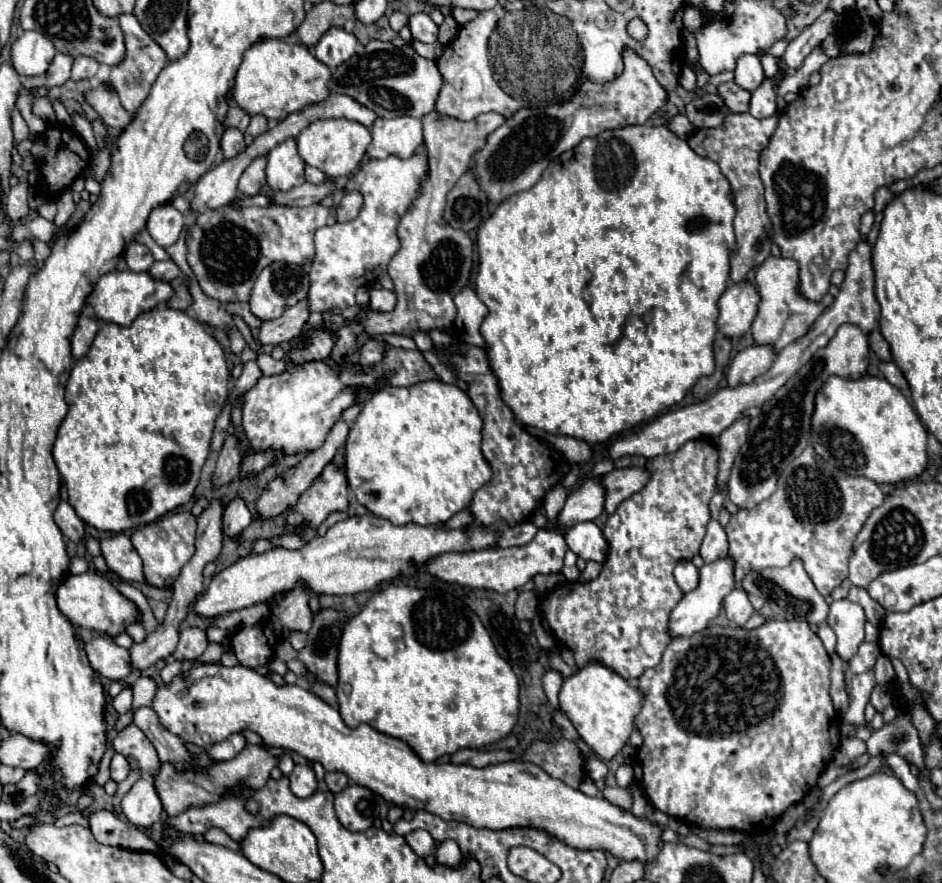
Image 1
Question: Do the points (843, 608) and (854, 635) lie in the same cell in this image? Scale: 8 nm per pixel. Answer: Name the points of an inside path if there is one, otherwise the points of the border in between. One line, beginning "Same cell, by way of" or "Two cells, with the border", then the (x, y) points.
Same cell, by way of (850, 622)

